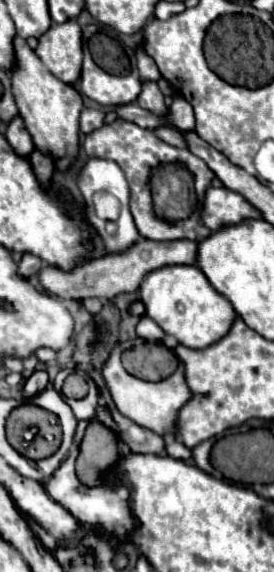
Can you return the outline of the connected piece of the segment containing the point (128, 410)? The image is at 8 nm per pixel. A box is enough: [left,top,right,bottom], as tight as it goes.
[102,341,192,436]

